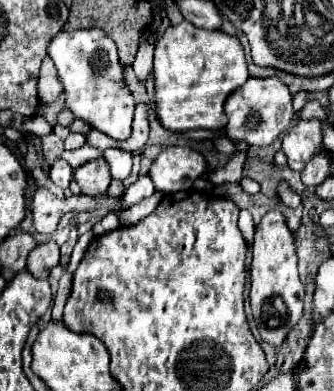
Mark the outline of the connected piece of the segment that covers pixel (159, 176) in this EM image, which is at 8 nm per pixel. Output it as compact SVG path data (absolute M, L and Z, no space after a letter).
M166 147L152 163L148 177L156 191L168 195L190 189L208 169L204 157L190 147Z

